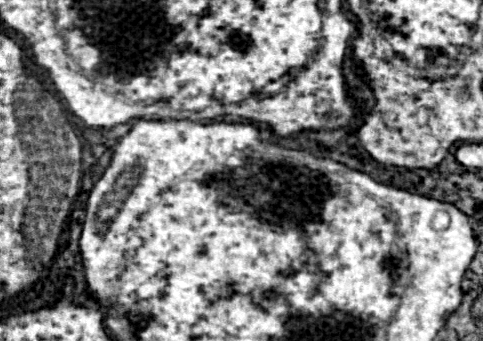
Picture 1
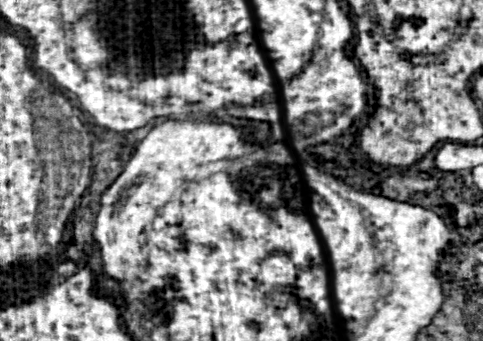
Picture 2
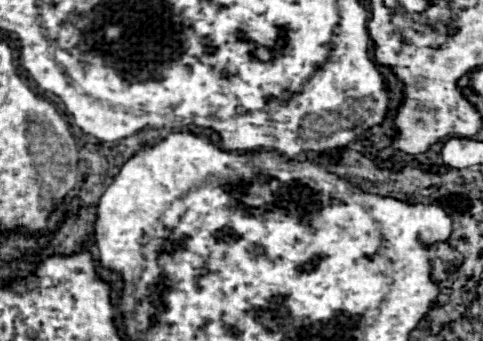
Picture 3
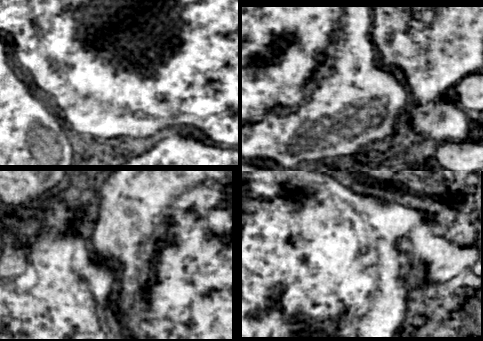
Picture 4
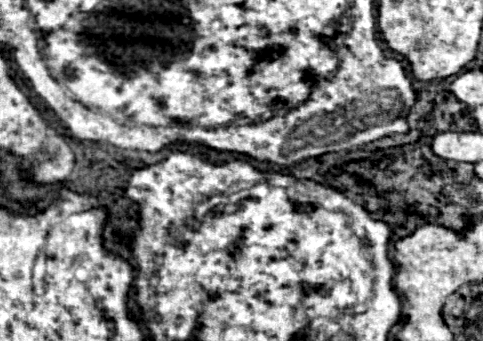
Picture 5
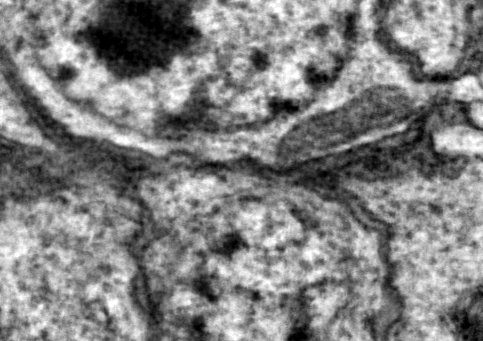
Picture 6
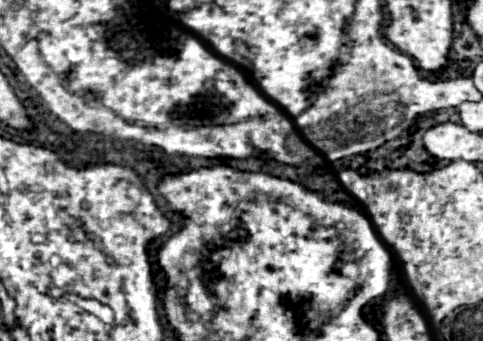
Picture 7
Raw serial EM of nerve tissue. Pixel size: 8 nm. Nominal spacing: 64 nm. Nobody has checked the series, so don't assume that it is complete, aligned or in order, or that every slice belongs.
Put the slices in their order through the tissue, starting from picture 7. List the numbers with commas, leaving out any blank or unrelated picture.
7, 6, 5, 4, 3, 2, 1

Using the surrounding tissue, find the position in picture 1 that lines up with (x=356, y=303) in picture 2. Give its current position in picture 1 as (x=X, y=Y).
(x=371, y=299)

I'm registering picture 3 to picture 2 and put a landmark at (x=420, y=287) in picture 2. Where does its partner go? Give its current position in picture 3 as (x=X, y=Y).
(x=431, y=284)

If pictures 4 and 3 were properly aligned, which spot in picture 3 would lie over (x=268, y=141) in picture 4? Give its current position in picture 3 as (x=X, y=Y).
(x=269, y=135)

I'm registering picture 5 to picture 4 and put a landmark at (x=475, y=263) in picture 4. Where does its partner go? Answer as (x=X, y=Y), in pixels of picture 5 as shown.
(x=478, y=268)

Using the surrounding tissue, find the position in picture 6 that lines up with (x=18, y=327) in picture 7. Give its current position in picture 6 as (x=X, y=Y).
(x=14, y=331)

